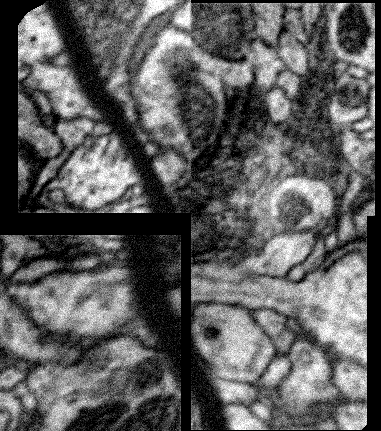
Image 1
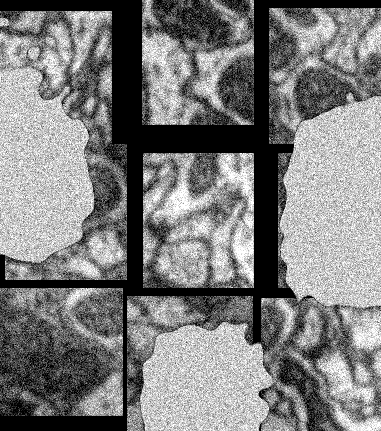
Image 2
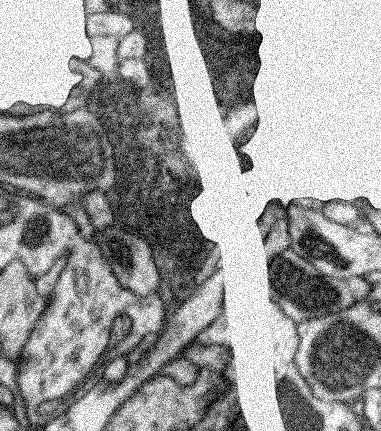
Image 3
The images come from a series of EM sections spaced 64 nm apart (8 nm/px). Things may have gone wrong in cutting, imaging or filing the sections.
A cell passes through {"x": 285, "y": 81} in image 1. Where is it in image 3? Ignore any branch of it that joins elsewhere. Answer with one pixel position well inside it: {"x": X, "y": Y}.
{"x": 135, "y": 46}

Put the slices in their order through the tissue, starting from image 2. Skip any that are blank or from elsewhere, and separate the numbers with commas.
2, 3, 1

